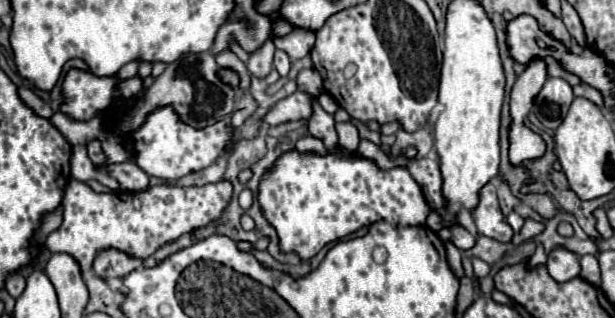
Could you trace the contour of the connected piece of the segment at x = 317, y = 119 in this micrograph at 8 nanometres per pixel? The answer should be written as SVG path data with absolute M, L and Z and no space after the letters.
M312 99L312 109L314 109L314 111L312 111L312 117L310 117L310 121L308 121L308 131L310 131L310 135L322 139L328 151L334 151L334 147L338 147L338 135L336 135L336 129L334 129L334 123L336 123L334 117L328 115L328 113L318 105L316 99Z

